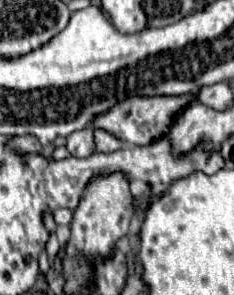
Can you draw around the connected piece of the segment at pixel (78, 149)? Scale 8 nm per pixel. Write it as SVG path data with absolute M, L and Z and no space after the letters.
M83 128L83 130L77 130L71 136L67 136L67 150L71 152L71 156L77 156L77 158L91 156L95 152L93 128Z

